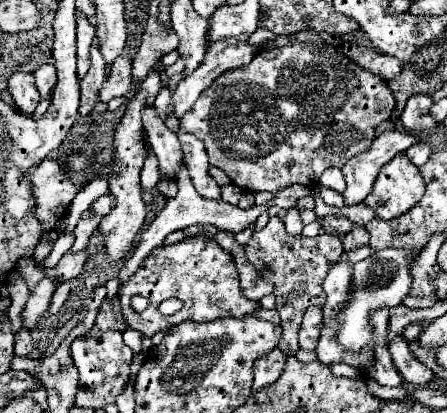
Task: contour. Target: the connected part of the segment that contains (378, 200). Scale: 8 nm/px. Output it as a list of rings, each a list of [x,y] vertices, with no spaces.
[[[398,154],[394,160],[382,166],[374,190],[366,196],[364,204],[370,206],[378,218],[392,220],[402,216],[410,206],[414,206],[424,194],[424,180],[414,164]]]

